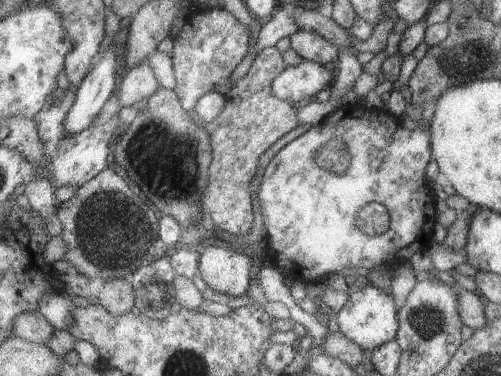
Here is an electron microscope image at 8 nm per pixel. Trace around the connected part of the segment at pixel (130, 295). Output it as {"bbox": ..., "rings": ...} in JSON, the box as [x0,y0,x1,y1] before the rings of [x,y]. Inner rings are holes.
{"bbox":[102,280,136,316],"rings":[[[108,280],[102,292],[102,306],[116,316],[128,316],[136,306],[136,284],[134,280]]]}

